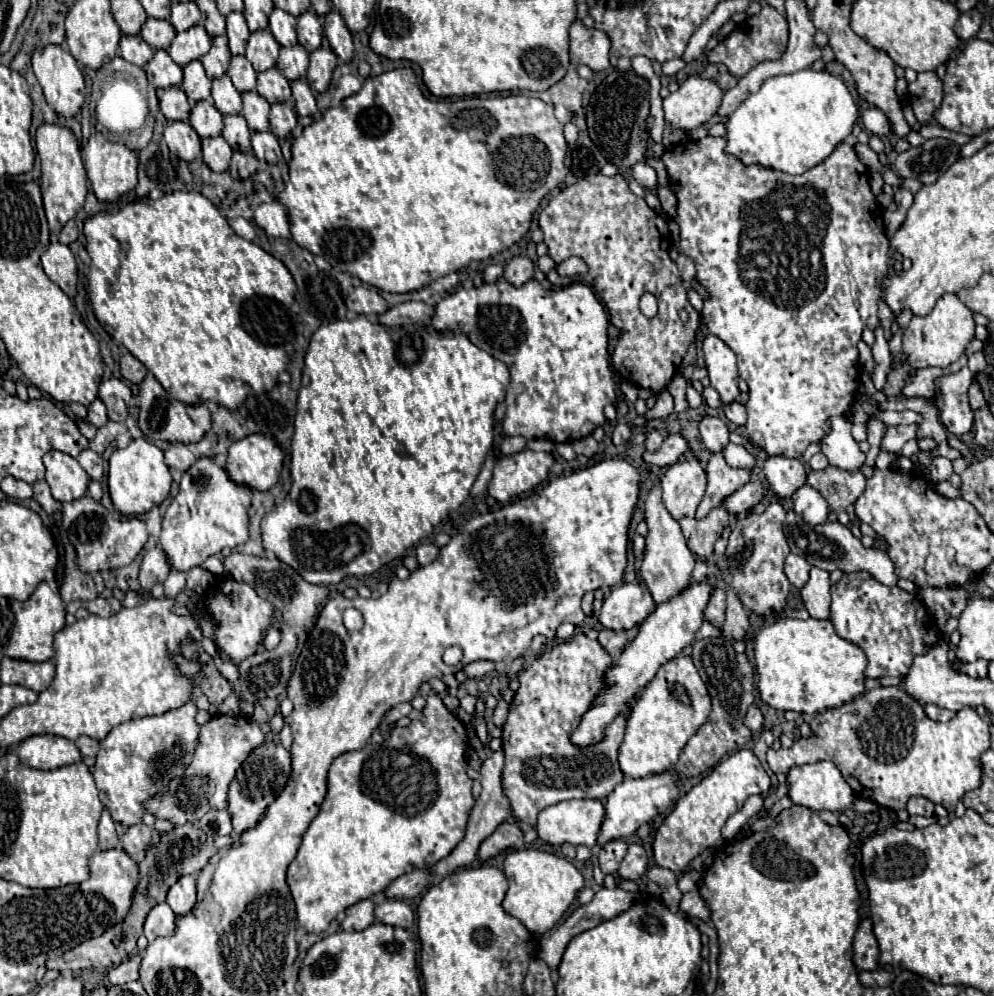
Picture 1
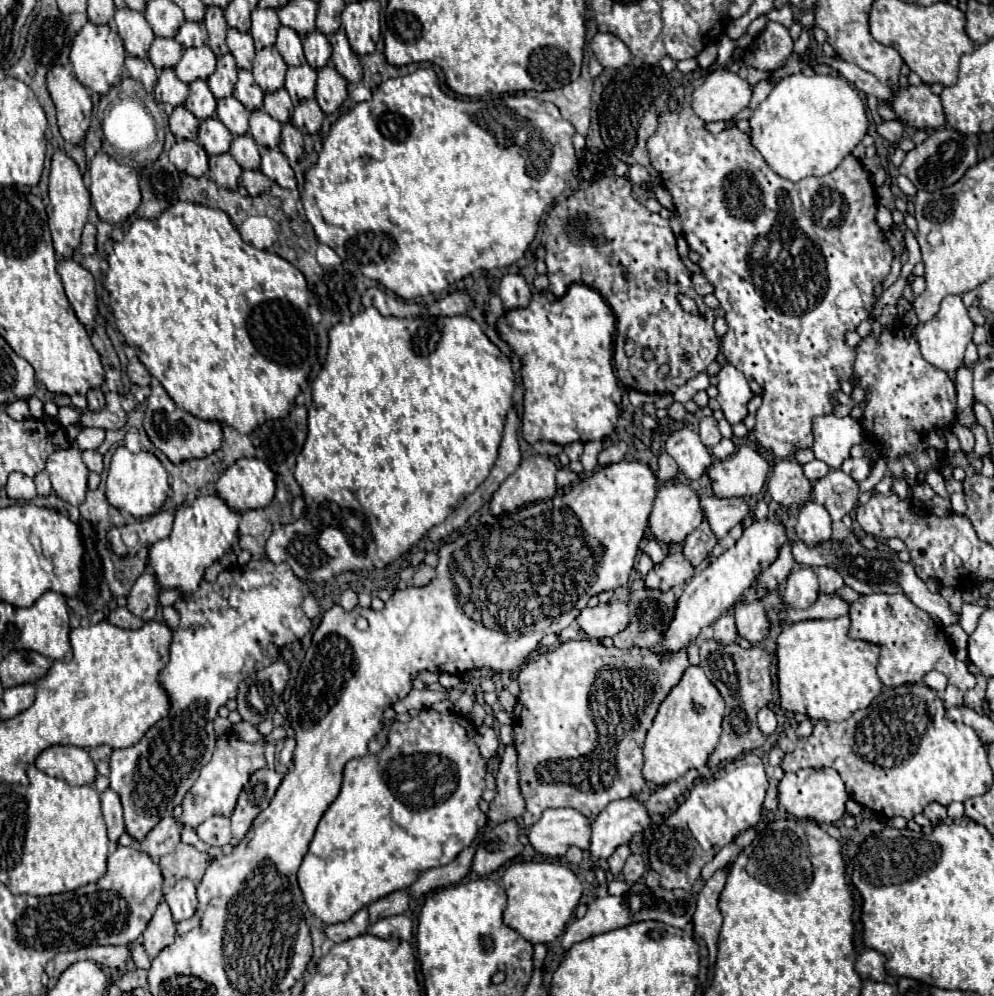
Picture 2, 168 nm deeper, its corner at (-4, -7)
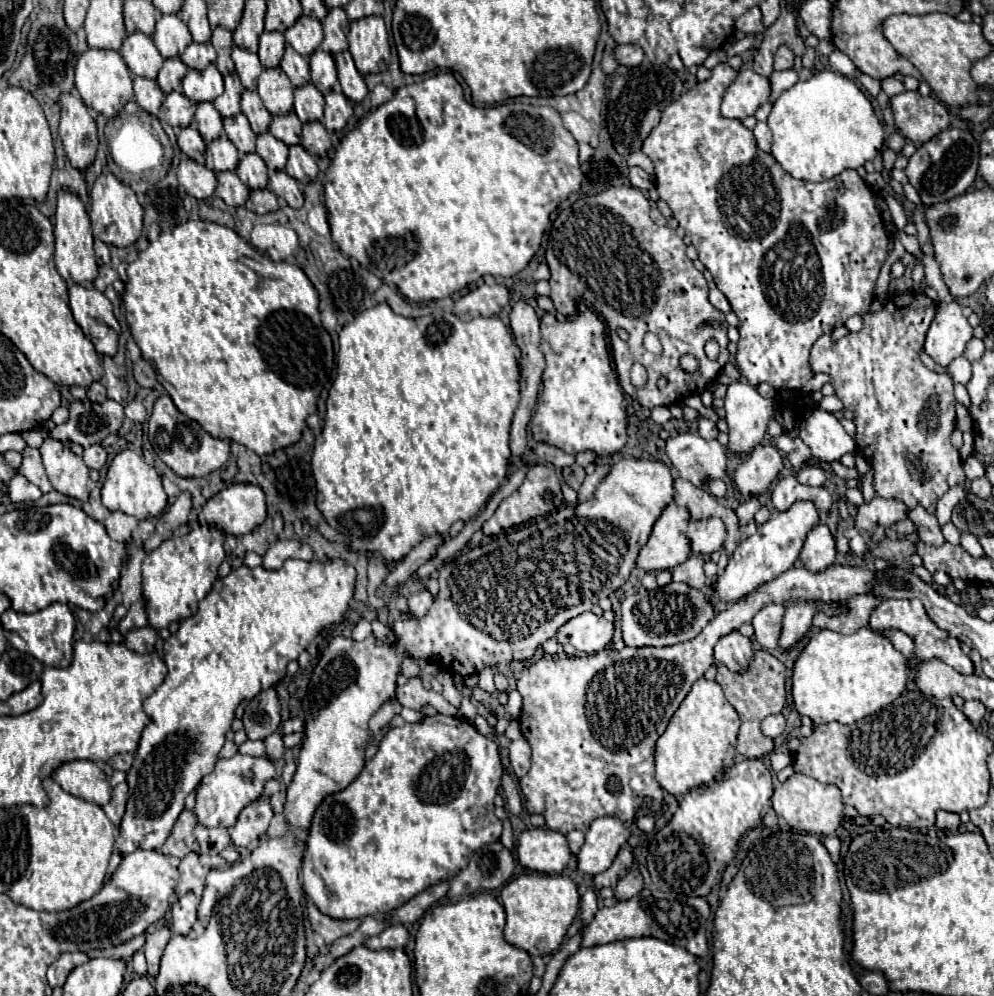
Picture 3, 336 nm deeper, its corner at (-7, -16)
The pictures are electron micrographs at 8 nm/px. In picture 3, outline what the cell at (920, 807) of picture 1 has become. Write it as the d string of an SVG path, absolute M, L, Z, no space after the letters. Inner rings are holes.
M940 810L936 814L936 826L940 830L948 830L948 832L956 832L960 828L960 816L954 814L954 812L944 812Z

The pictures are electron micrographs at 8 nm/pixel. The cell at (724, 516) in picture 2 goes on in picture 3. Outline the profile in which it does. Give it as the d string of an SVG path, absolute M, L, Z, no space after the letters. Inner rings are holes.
M710 518L710 520L698 520L688 524L688 540L690 548L698 552L700 556L708 556L714 550L720 550L724 544L726 528L722 520Z

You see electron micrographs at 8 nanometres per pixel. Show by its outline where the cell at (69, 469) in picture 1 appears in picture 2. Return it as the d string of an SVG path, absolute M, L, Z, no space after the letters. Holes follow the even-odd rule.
M75 447L55 451L47 459L47 475L59 499L75 507L85 501L89 469L85 467L81 453Z

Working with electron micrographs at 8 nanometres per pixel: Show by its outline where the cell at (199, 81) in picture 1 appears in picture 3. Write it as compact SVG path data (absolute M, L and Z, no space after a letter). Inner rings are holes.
M202 102L196 106L196 116L192 120L192 128L198 130L198 134L206 142L216 140L222 134L222 116L214 108L212 102Z

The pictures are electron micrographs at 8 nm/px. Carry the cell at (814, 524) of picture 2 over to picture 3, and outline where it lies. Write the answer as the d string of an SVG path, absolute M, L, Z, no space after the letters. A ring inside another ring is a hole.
M822 524L814 526L808 532L808 538L800 552L800 560L804 562L804 568L808 572L824 572L828 566L834 564L834 558L836 558L834 536L826 526Z

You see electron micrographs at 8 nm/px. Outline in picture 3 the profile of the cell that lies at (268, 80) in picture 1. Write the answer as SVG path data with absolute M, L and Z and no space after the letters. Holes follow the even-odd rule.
M290 112L286 116L274 116L274 120L270 124L270 134L274 138L282 140L286 146L298 144L300 134L302 134L302 122L298 120L298 116L294 112Z

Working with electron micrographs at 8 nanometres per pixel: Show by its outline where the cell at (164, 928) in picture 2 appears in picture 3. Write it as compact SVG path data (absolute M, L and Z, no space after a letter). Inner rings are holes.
M156 926L146 932L146 944L144 944L144 954L148 962L148 976L156 976L160 968L160 958L162 952L170 940L172 932L168 926Z

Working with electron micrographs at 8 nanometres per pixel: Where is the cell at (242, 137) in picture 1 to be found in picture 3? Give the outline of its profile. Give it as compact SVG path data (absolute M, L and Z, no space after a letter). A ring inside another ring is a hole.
M244 154L238 162L236 174L250 190L266 188L266 184L268 184L266 164L262 164L262 158L258 154Z

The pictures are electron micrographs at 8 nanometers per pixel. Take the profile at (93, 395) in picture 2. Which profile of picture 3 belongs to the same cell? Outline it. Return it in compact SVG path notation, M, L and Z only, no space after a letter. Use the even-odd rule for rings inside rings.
M94 382L88 386L88 398L92 402L104 402L106 400L106 388L100 382Z

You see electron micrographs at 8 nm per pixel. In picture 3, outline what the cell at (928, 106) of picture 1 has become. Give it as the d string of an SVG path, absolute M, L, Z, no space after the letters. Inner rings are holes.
M904 92L892 96L892 112L902 136L914 144L924 144L950 126L950 114L934 96Z

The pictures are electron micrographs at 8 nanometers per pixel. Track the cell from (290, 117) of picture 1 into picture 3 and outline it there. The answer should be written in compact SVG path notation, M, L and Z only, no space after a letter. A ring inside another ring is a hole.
M298 144L298 146L290 146L286 172L290 176L294 176L294 180L298 180L302 184L310 184L318 176L318 166L312 160L312 156Z

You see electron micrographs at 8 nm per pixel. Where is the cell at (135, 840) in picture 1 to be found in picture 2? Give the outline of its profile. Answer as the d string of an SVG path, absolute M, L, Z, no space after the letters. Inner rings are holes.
M165 817L147 833L147 837L139 843L139 849L151 855L153 861L157 861L161 855L167 855L175 849L175 845L179 843L179 835L181 825L177 825L173 817Z

